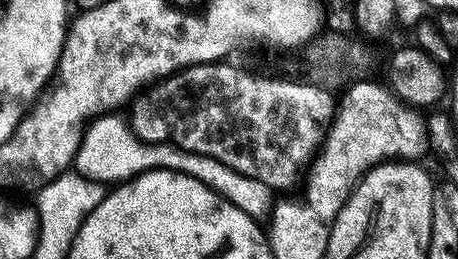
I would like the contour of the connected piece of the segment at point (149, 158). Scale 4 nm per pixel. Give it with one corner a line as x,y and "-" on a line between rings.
99,115
85,126
73,164
73,168
83,177
99,183
121,183
132,177
139,177
141,173
147,173
150,169
170,169
173,173
186,173
189,177
200,179
200,183
204,183
212,191
240,207
240,211
244,211
244,215
248,215
253,221
262,223
271,216
276,197
264,183
248,175
240,175
240,171
232,171
232,167
216,159
184,151
173,143
145,141
134,132
127,118
125,121
118,116
122,115

